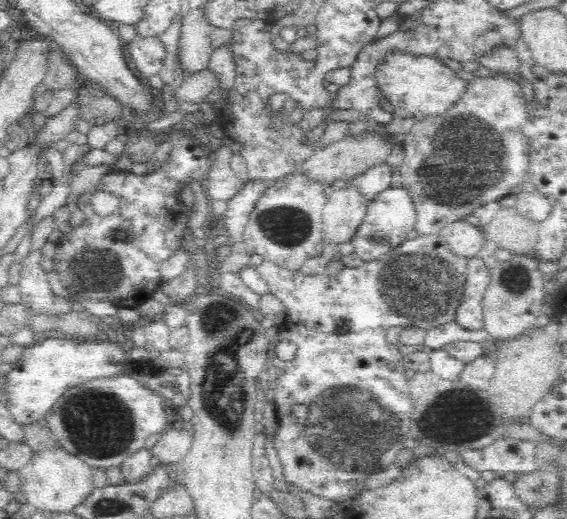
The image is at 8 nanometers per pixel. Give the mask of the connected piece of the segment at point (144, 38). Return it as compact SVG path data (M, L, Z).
M137 33L127 48L142 76L149 78L161 71L165 50L157 36Z

